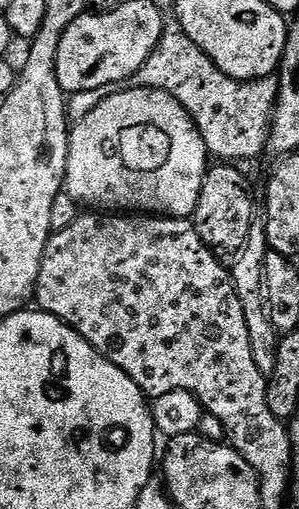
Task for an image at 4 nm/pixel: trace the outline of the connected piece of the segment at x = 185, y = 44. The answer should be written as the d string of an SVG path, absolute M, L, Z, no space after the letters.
M175 16L165 17L164 35L158 48L130 80L132 86L154 88L174 96L194 120L209 155L228 164L259 159L268 144L272 111L276 108L278 81L275 77L259 78L253 82L239 82L222 72L184 34L182 24Z

